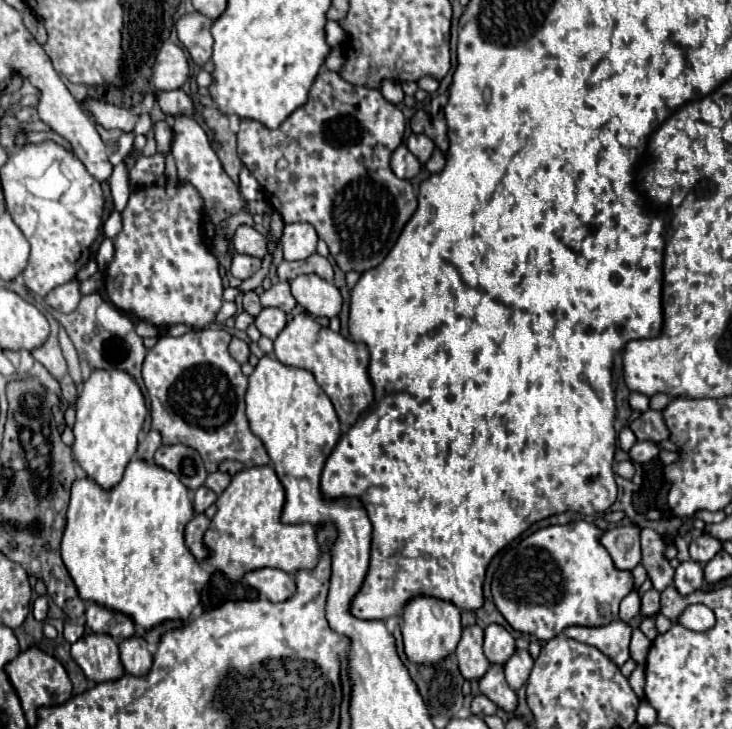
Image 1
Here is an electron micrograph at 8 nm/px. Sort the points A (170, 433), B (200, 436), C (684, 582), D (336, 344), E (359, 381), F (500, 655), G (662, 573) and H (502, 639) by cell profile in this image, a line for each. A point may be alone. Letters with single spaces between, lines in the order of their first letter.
A B
C
D E
F H
G

